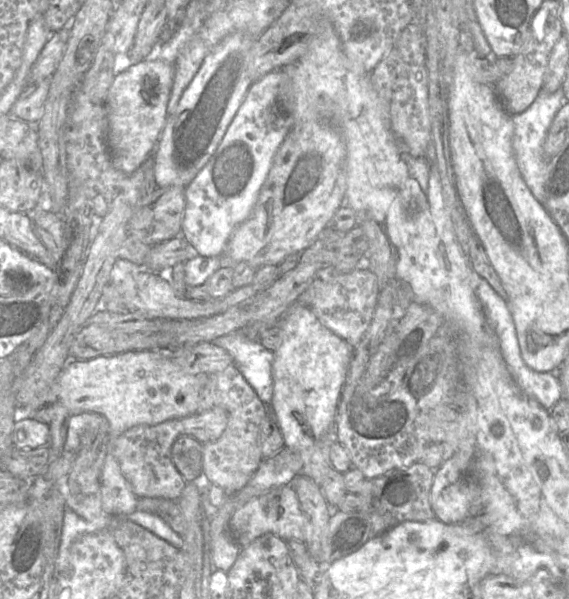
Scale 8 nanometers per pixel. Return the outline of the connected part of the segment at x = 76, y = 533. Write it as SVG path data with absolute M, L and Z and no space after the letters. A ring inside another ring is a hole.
M67 507L64 513L61 540L58 548L57 572L66 570L69 563L70 547L79 536L107 529L113 524L113 520L114 516L108 515L94 522L89 522Z

